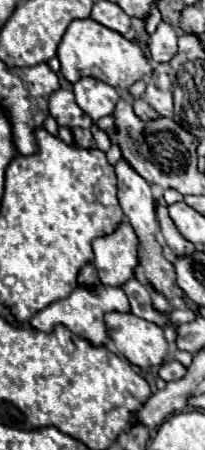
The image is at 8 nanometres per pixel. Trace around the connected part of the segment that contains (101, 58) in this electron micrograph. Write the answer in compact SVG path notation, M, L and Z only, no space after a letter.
M91 17L71 21L71 25L67 27L67 31L59 43L57 57L61 61L61 73L71 83L75 83L83 77L93 77L115 89L127 89L135 81L151 77L151 73L153 73L153 67L151 67L149 59L145 57L141 45L125 39L121 33L117 33L113 29L107 29L105 25L93 21Z

